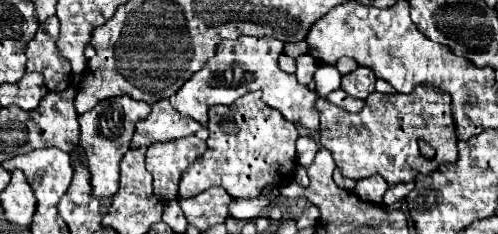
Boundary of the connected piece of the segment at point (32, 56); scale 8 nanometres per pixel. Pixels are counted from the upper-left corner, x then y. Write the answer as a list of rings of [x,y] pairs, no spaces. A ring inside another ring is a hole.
[[[57,16],[47,18],[39,24],[35,38],[27,44],[27,72],[41,72],[45,76],[45,86],[51,92],[65,90],[71,80],[71,64],[57,50],[59,20]]]

